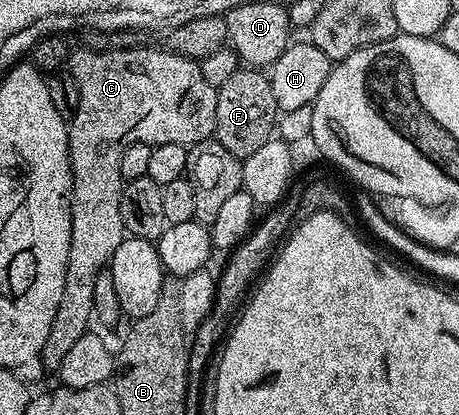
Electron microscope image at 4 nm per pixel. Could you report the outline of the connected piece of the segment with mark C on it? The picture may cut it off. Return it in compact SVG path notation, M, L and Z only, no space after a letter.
M133 44L129 54L78 54L68 68L80 92L78 111L68 122L70 171L74 177L70 193L72 240L60 308L56 308L52 332L48 332L40 355L40 362L50 372L57 371L64 352L91 329L96 278L109 267L116 248L127 237L120 216L118 155L132 144L180 144L189 148L214 133L218 87L204 80L195 59L154 46Z

